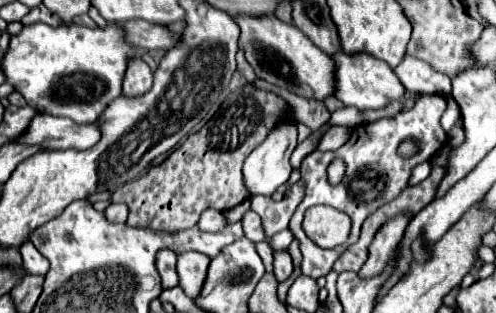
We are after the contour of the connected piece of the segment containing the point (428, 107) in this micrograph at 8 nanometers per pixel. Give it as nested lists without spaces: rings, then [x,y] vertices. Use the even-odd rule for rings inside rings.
[[[425,94],[417,100],[417,104],[411,110],[399,112],[395,118],[381,118],[381,120],[375,120],[375,122],[369,122],[369,124],[363,124],[363,126],[355,126],[353,132],[351,132],[351,138],[337,152],[319,152],[319,150],[315,150],[303,160],[301,178],[305,180],[307,190],[305,190],[303,202],[297,206],[291,222],[289,222],[289,228],[295,234],[295,238],[299,240],[299,248],[301,248],[301,254],[303,254],[301,268],[303,268],[305,276],[315,278],[315,280],[321,278],[321,276],[327,276],[331,272],[333,262],[351,244],[355,244],[359,240],[359,230],[361,230],[363,220],[369,214],[373,214],[373,210],[377,210],[379,206],[383,206],[383,204],[391,202],[393,198],[397,198],[399,192],[407,186],[411,170],[417,164],[431,160],[435,156],[435,152],[445,146],[447,134],[443,132],[443,128],[439,124],[443,112],[445,112],[445,100],[437,94]],[[405,138],[413,138],[413,140],[419,142],[419,150],[413,156],[401,156],[397,152],[399,144]],[[333,158],[343,158],[345,164],[347,164],[345,178],[339,186],[331,186],[327,182],[327,166]],[[315,204],[325,204],[325,206],[337,208],[337,210],[345,212],[351,218],[351,234],[349,234],[345,244],[341,244],[333,250],[323,250],[305,236],[305,232],[301,228],[303,214],[305,214],[307,208],[311,208]]]

